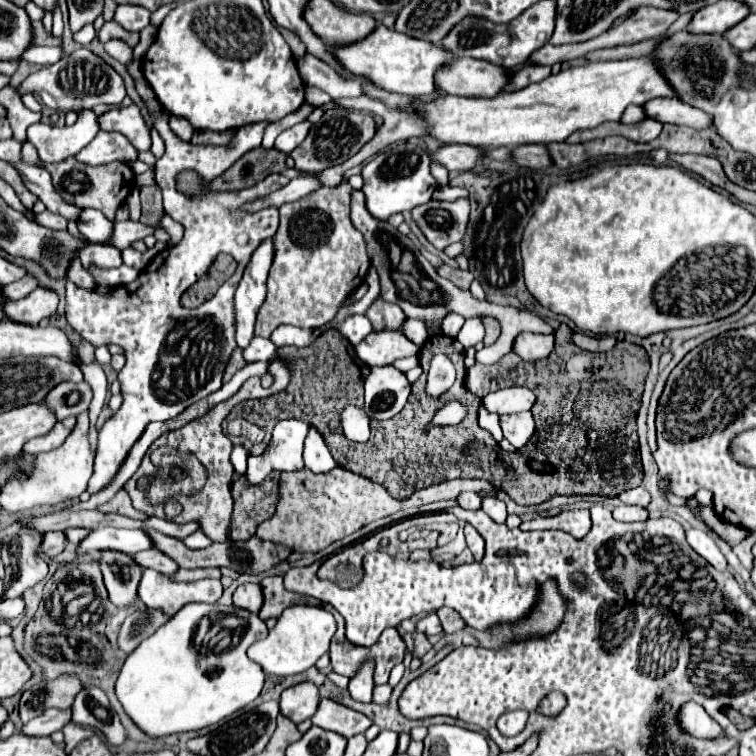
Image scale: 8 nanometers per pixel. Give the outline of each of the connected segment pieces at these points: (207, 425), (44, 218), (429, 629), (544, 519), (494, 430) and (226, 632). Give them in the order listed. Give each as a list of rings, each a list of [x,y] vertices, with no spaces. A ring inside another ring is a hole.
[[[275,358],[271,364],[269,364],[269,372],[275,376],[275,382],[271,384],[271,388],[263,388],[259,378],[251,378],[249,382],[245,382],[245,386],[229,400],[217,404],[215,408],[211,408],[205,416],[197,418],[197,420],[191,420],[189,424],[177,428],[177,430],[171,430],[167,434],[163,434],[157,444],[159,446],[171,446],[175,450],[181,450],[181,452],[191,452],[197,456],[197,460],[207,468],[209,472],[209,480],[207,484],[203,486],[203,490],[199,490],[197,494],[189,494],[189,496],[175,496],[175,500],[183,506],[183,512],[179,516],[175,516],[175,522],[183,524],[183,522],[197,522],[199,524],[199,530],[205,532],[207,538],[211,538],[213,542],[229,542],[229,532],[231,532],[231,512],[233,512],[233,498],[231,498],[231,480],[233,480],[233,466],[229,462],[229,454],[231,454],[231,440],[223,434],[221,430],[221,424],[227,417],[227,414],[231,412],[233,406],[237,406],[239,402],[245,402],[245,400],[257,400],[257,398],[267,398],[279,390],[283,390],[289,380],[291,380],[291,368],[289,364],[283,360],[283,358]]]
[[[45,210],[45,212],[37,214],[37,222],[39,222],[41,226],[45,226],[45,228],[53,228],[53,230],[67,230],[67,220],[65,220],[65,218],[61,218],[61,216],[57,216],[57,214],[53,214],[53,212],[49,212],[49,210]]]
[[[435,612],[427,614],[425,618],[421,618],[421,620],[417,622],[415,630],[417,630],[417,632],[423,632],[423,634],[427,634],[427,636],[433,636],[433,634],[441,634],[441,632],[443,632],[441,622],[439,622],[439,618],[437,618]]]
[[[587,508],[579,510],[563,510],[555,516],[539,516],[535,520],[525,520],[521,522],[521,530],[547,530],[547,528],[557,528],[563,532],[569,532],[575,538],[583,538],[589,532],[591,518]]]
[[[479,406],[479,424],[481,424],[485,430],[491,432],[491,436],[493,436],[493,440],[495,440],[497,444],[501,444],[503,432],[501,432],[501,426],[499,426],[499,418],[497,418],[495,414],[491,414],[491,412],[487,412],[483,406]]]
[[[191,603],[185,605],[165,626],[161,626],[153,636],[149,636],[145,642],[141,642],[125,660],[115,692],[117,698],[125,710],[125,714],[135,722],[135,726],[147,734],[149,738],[161,738],[169,734],[179,732],[191,732],[201,730],[211,724],[217,724],[219,720],[231,716],[233,712],[245,708],[251,704],[261,688],[265,674],[257,662],[253,662],[247,656],[247,648],[255,642],[267,636],[267,626],[257,614],[251,614],[241,608],[225,608],[225,606],[208,606],[205,603]],[[201,622],[209,622],[209,630],[205,632],[201,640],[201,648],[193,644],[193,636],[197,636]]]

